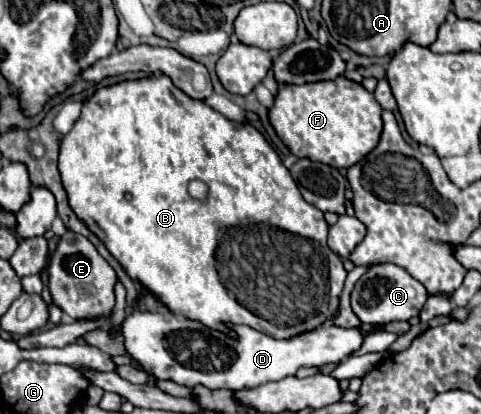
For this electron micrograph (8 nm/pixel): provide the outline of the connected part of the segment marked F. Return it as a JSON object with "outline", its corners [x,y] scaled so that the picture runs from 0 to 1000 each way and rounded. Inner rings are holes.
{"outline":[[[707,181],[690,196],[582,205],[557,283],[586,345],[615,379],[640,379],[644,389],[690,399],[699,408],[723,408],[782,355],[794,316],[790,268],[794,263],[773,225],[748,200]]]}

